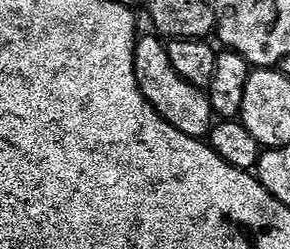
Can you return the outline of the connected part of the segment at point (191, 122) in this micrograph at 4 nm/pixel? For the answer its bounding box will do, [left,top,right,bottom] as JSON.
[133,34,215,140]

